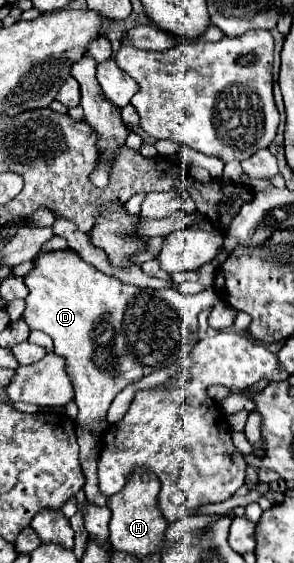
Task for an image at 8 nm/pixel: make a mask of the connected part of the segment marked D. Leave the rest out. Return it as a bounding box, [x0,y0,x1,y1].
[24,250,220,436]

